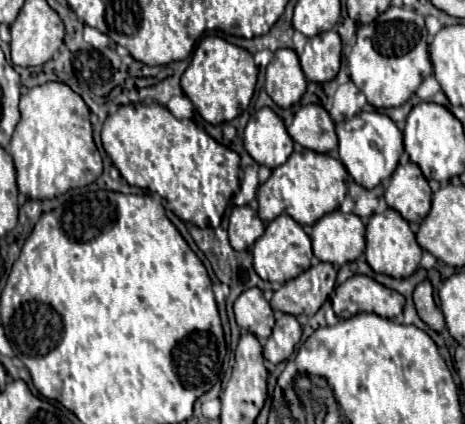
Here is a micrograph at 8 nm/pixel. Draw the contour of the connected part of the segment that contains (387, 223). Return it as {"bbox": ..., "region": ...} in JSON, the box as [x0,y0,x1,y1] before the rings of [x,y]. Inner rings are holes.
{"bbox":[364,208,422,278],"region":[[[388,208],[380,214],[370,216],[368,226],[366,226],[366,252],[364,254],[374,272],[386,274],[392,278],[408,278],[420,266],[422,248],[416,242],[416,234],[410,230],[408,222],[396,210]]]}

